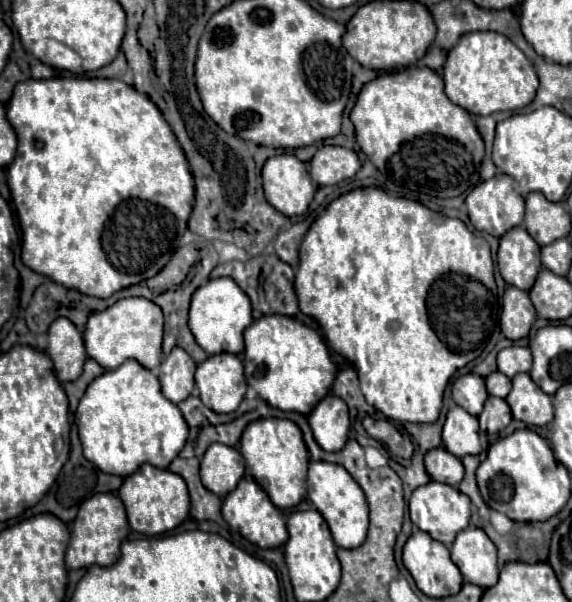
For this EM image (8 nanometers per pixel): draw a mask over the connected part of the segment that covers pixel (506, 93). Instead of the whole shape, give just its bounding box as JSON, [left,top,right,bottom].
[443,31,539,115]

